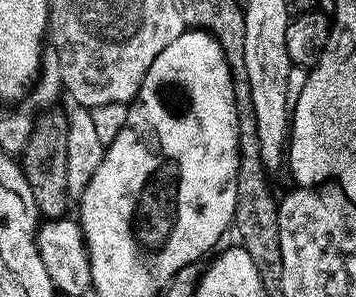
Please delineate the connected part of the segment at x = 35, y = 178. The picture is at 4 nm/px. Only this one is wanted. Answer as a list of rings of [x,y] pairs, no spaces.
[[[51,108],[45,115],[39,116],[36,128],[32,131],[30,141],[20,154],[22,173],[32,187],[32,199],[36,199],[39,214],[46,219],[62,219],[67,216],[66,208],[71,208],[72,198],[68,189],[68,129],[67,114]]]

